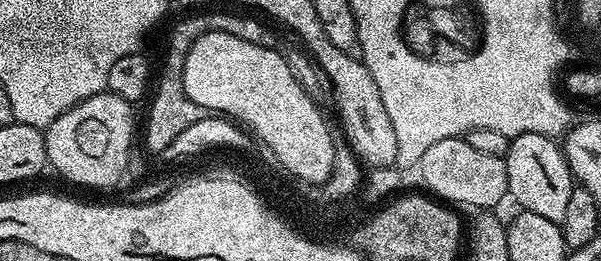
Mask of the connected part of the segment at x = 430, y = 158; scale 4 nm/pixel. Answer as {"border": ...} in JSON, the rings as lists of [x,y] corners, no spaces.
{"border":[[[463,136],[437,140],[437,144],[433,144],[425,156],[421,156],[417,173],[432,191],[427,190],[447,204],[460,202],[463,206],[471,206],[470,208],[495,208],[502,198],[508,197],[506,161],[471,147]]]}

